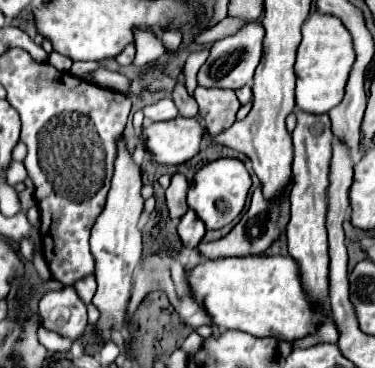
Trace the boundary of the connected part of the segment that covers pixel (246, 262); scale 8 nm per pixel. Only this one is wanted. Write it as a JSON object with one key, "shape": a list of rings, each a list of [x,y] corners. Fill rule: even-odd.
{"shape":[[[247,255],[247,257],[223,257],[223,259],[203,259],[197,267],[193,267],[187,273],[187,283],[189,283],[189,295],[191,299],[209,313],[209,317],[213,319],[213,323],[217,323],[221,329],[237,329],[237,331],[245,331],[253,337],[277,337],[283,341],[295,341],[301,339],[309,333],[311,323],[315,323],[315,311],[311,311],[311,303],[307,303],[307,299],[303,299],[303,289],[299,287],[299,267],[295,267],[295,261],[291,257],[267,257],[267,255]]]}

